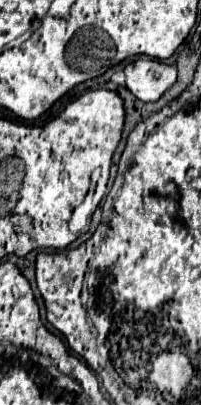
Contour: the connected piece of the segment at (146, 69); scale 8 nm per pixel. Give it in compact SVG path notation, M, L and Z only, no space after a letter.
M138 58L124 68L126 88L142 102L156 102L174 82L176 68L158 60Z

